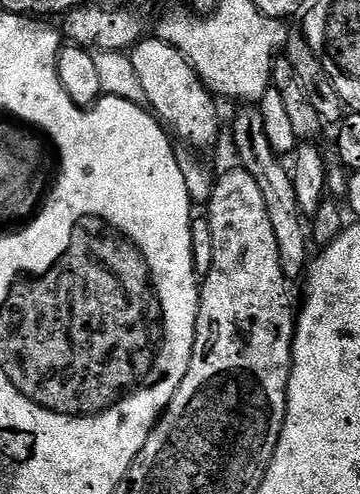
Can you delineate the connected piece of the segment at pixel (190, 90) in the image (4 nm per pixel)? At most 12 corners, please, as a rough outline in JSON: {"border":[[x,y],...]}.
{"border":[[172,45],[129,56],[146,104],[195,151],[219,141],[216,98]]}

